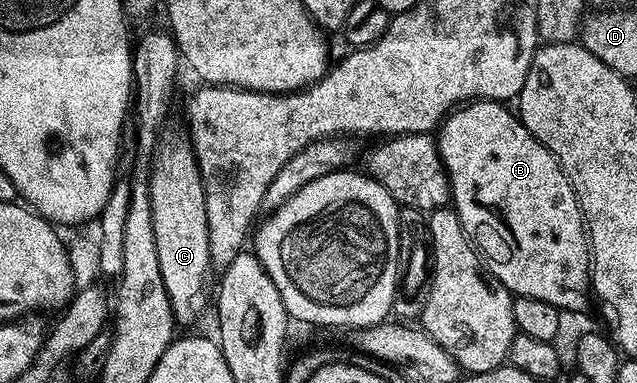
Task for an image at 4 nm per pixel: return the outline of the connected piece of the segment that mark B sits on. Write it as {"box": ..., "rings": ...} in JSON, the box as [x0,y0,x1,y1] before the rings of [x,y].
{"box":[437,99,591,312],"rings":[[[474,99],[452,111],[444,119],[443,123],[437,129],[437,141],[440,154],[440,160],[443,167],[447,169],[447,178],[451,181],[450,203],[455,212],[461,218],[461,226],[467,231],[468,238],[473,241],[484,265],[486,271],[496,280],[500,280],[512,295],[538,298],[543,302],[549,302],[560,311],[577,312],[583,309],[587,300],[590,301],[591,291],[591,254],[587,242],[587,230],[583,226],[583,215],[579,209],[579,203],[575,197],[575,192],[571,188],[571,183],[567,181],[567,176],[561,170],[557,158],[547,147],[524,126],[523,121],[519,119],[514,111],[511,112],[506,103],[497,100]]]}

